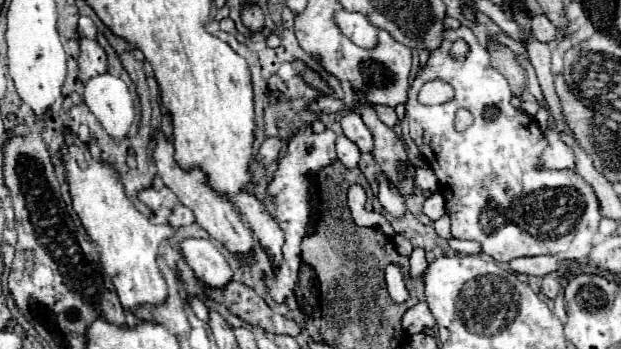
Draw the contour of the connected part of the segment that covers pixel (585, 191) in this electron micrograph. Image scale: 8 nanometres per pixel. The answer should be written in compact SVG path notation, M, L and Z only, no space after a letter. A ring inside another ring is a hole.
M458 28L458 30L446 30L446 40L442 44L442 48L438 48L438 52L432 52L430 54L430 60L428 60L428 66L424 70L420 70L416 74L416 80L412 82L412 88L408 92L408 102L406 102L406 114L408 114L408 122L410 122L410 136L414 138L414 142L418 144L422 156L426 158L426 162L430 164L430 168L434 170L436 178L438 178L438 190L440 194L446 198L446 212L452 220L452 236L454 238L460 238L460 240L474 240L482 246L482 252L492 256L496 262L510 262L514 258L522 258L522 256L538 256L538 254L550 254L550 256L558 256L558 260L582 260L588 256L588 252L592 250L592 238L598 230L598 222L600 222L600 212L598 212L598 198L594 196L594 190L574 172L574 170L542 170L540 168L540 156L544 152L544 148L548 146L548 140L546 136L542 134L540 126L536 124L536 120L528 114L524 114L522 110L514 108L510 104L512 100L512 92L510 92L510 86L506 84L506 78L500 74L500 72L494 72L494 68L490 66L490 56L488 56L488 50L478 42L478 38L472 34L472 30L468 28ZM454 40L464 40L468 46L470 46L470 52L464 56L464 58L452 58L452 44ZM430 80L444 80L446 84L450 84L454 88L454 98L440 104L440 106L422 106L418 102L418 92L420 88L430 82ZM458 108L468 108L472 114L474 114L474 124L466 130L466 132L456 132L454 130L454 112Z

